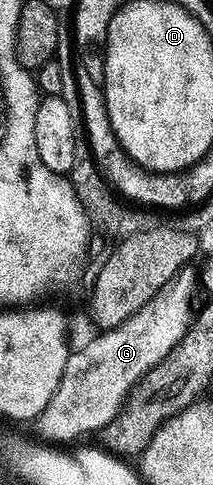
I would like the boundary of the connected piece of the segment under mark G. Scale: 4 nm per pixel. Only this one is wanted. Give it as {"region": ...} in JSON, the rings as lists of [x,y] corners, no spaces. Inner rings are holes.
{"region":[[[183,270],[177,277],[170,281],[165,288],[160,289],[148,303],[140,306],[132,318],[128,318],[120,326],[99,331],[92,340],[84,346],[73,349],[65,363],[64,374],[61,375],[60,386],[57,387],[55,394],[49,399],[48,406],[45,407],[37,419],[37,425],[44,428],[43,439],[52,444],[68,444],[84,434],[90,432],[97,433],[118,416],[126,396],[129,394],[140,377],[148,370],[156,367],[167,357],[168,354],[184,338],[184,334],[190,328],[192,319],[192,308],[190,312],[190,299],[196,290],[196,276],[190,270]]]}

